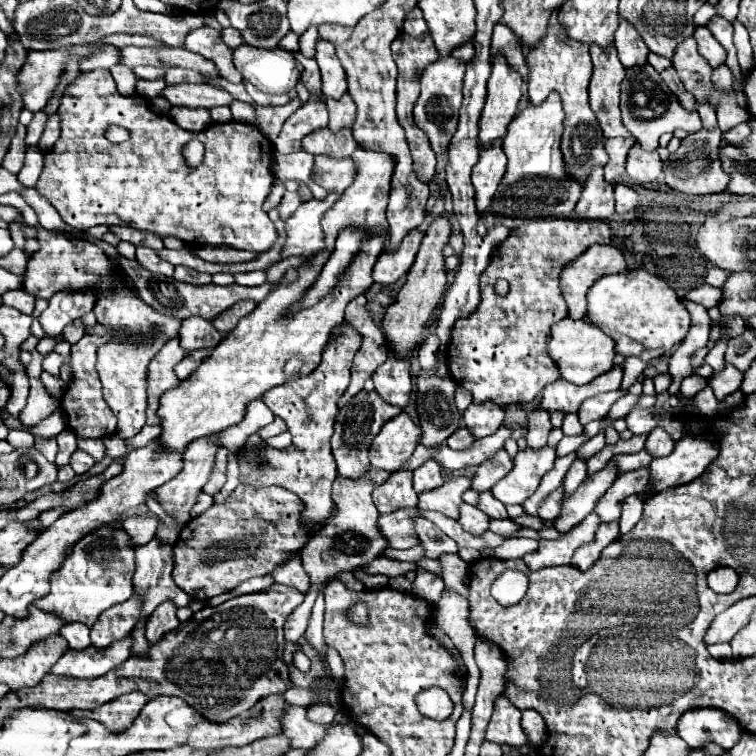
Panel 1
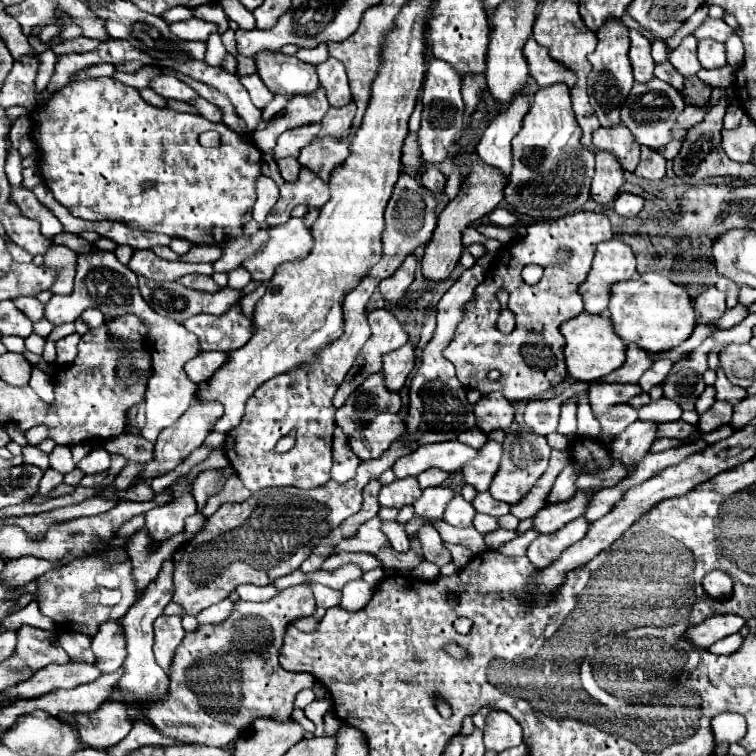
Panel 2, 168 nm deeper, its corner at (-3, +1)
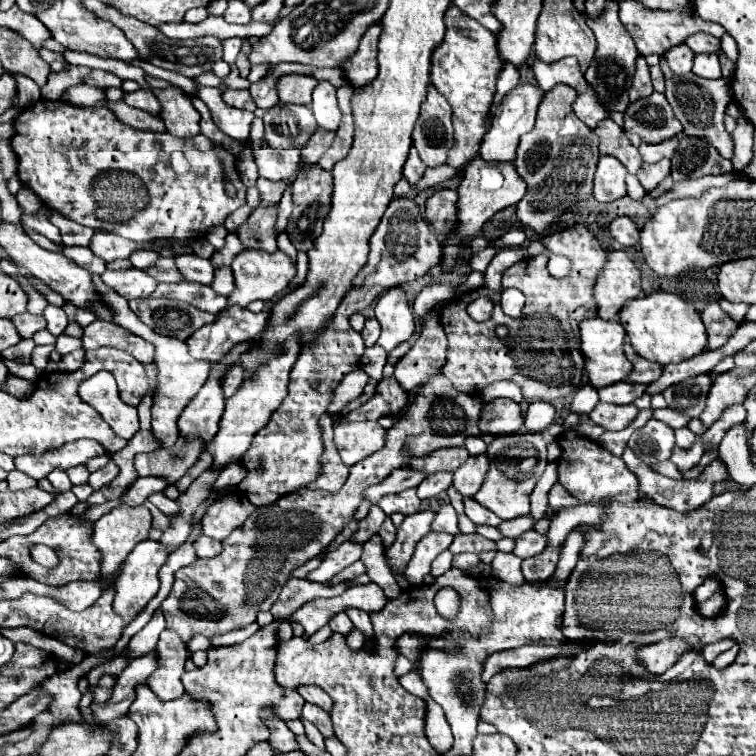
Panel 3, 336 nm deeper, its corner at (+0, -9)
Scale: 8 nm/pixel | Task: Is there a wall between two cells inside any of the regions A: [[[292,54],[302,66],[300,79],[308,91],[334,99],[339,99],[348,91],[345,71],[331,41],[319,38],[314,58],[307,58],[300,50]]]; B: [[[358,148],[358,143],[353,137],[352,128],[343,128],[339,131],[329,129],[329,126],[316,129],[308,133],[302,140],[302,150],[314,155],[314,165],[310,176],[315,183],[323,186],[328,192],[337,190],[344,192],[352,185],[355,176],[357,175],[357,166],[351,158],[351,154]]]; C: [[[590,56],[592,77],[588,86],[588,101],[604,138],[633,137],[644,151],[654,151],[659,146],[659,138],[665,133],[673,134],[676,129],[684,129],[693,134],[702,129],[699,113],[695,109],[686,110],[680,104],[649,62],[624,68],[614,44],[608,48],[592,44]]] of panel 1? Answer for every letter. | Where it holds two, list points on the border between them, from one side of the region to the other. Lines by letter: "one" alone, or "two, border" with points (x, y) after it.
A: two, border (313, 58), (316, 60), (319, 69), (321, 79), (319, 90), (321, 94)
B: two, border (315, 156), (321, 153), (338, 157), (350, 156)
C: two, border (624, 68), (624, 77), (619, 86), (619, 111), (622, 124), (632, 136)

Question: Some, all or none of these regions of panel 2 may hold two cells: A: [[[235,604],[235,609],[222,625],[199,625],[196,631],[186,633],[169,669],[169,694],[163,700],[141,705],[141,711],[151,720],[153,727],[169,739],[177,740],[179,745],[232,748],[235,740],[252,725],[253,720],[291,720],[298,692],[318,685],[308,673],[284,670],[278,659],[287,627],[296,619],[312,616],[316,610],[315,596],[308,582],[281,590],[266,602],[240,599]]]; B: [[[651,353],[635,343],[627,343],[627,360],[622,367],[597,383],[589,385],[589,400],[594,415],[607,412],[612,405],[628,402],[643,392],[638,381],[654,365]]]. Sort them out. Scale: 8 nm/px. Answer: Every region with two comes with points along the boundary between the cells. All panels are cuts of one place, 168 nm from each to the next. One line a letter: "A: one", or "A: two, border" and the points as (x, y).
A: one
B: two, border (602, 380), (620, 382), (637, 384)

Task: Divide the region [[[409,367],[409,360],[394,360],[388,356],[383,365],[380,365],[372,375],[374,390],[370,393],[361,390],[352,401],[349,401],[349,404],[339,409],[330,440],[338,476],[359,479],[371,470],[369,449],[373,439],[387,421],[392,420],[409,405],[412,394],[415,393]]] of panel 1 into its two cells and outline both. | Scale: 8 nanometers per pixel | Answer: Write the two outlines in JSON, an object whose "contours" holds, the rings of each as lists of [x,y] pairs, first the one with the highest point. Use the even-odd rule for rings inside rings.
{"contours":[[[[388,356],[372,375],[374,391],[378,397],[401,410],[409,405],[412,394],[415,393],[409,367],[409,360],[394,360]]],[[[361,390],[356,397],[352,398],[352,401],[349,401],[349,404],[339,409],[330,440],[338,476],[346,479],[359,479],[369,473],[371,470],[369,449],[373,439],[380,433],[381,427],[401,411],[400,408],[386,404],[374,390],[370,393]]]]}

